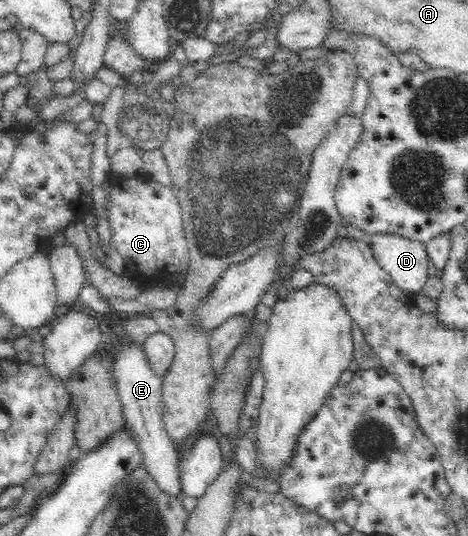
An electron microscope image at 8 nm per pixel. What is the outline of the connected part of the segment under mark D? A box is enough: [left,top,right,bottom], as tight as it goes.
[367,233,429,293]

